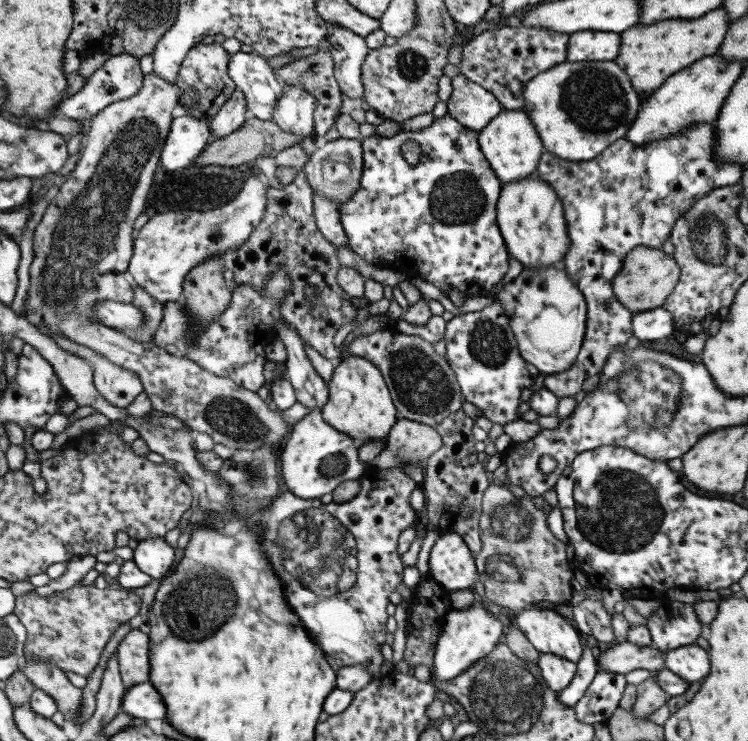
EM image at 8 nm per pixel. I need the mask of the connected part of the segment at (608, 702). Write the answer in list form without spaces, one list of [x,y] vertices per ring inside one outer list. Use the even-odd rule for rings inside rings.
[[[596,672],[583,696],[572,706],[576,719],[588,725],[605,723],[607,717],[619,706],[625,685],[624,674]]]

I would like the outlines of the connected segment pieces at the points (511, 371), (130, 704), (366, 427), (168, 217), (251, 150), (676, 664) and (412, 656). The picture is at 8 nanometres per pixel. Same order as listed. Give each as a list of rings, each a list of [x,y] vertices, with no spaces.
[[[487,301],[481,311],[454,316],[446,322],[442,339],[445,341],[444,359],[454,372],[461,397],[479,408],[481,416],[492,424],[504,426],[505,422],[520,419],[517,405],[521,390],[530,388],[539,372],[518,353],[500,302]]]
[[[148,680],[125,690],[120,706],[125,714],[141,723],[151,725],[153,725],[151,720],[163,718],[166,713],[166,706],[161,695]]]
[[[350,355],[334,362],[326,387],[328,399],[320,413],[329,426],[347,434],[357,446],[365,441],[384,439],[388,435],[391,425],[396,421],[397,411],[382,374],[371,361]]]
[[[256,175],[249,176],[234,197],[216,209],[165,210],[151,215],[132,240],[127,279],[160,303],[181,300],[182,282],[189,270],[225,250],[238,248],[249,238],[265,212],[265,189]]]
[[[248,115],[244,120],[244,124],[241,124],[237,130],[228,134],[228,136],[215,138],[212,143],[207,144],[192,164],[199,164],[199,166],[236,167],[243,163],[249,164],[251,160],[261,156],[274,157],[277,152],[281,152],[283,148],[289,148],[289,146],[298,144],[301,139],[297,135],[283,132],[272,121],[260,120]]]
[[[696,644],[678,646],[664,656],[663,667],[689,684],[705,678],[710,670],[707,652]]]
[[[421,579],[419,584],[411,590],[411,602],[407,605],[407,627],[405,632],[405,650],[403,650],[403,662],[412,671],[415,666],[426,666],[431,673],[431,661],[435,651],[442,618],[453,608],[449,605],[448,594],[435,580]]]

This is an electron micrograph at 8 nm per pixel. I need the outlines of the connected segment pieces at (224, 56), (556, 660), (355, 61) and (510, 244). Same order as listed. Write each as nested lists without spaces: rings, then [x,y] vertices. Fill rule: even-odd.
[[[198,43],[187,52],[187,55],[181,61],[177,78],[175,78],[174,85],[179,95],[188,89],[194,90],[197,98],[195,110],[199,113],[205,113],[211,118],[227,101],[232,90],[236,89],[234,83],[227,77],[227,61],[229,61],[229,54],[223,50],[219,43]]]
[[[538,654],[536,666],[546,686],[555,692],[563,690],[569,684],[577,669],[575,663],[555,654]]]
[[[329,24],[329,55],[333,60],[332,74],[341,94],[349,99],[362,98],[360,67],[368,49],[363,37],[341,25]]]
[[[534,176],[501,186],[496,202],[496,223],[508,255],[528,269],[562,265],[570,242],[561,201],[555,191]]]

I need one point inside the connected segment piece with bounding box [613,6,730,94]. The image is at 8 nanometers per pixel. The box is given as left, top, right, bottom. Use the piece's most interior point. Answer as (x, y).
(648, 54)

